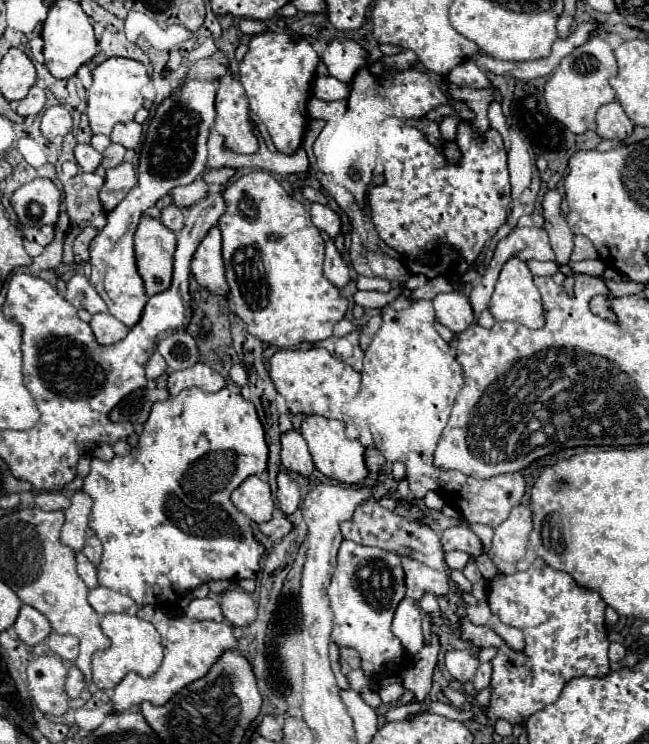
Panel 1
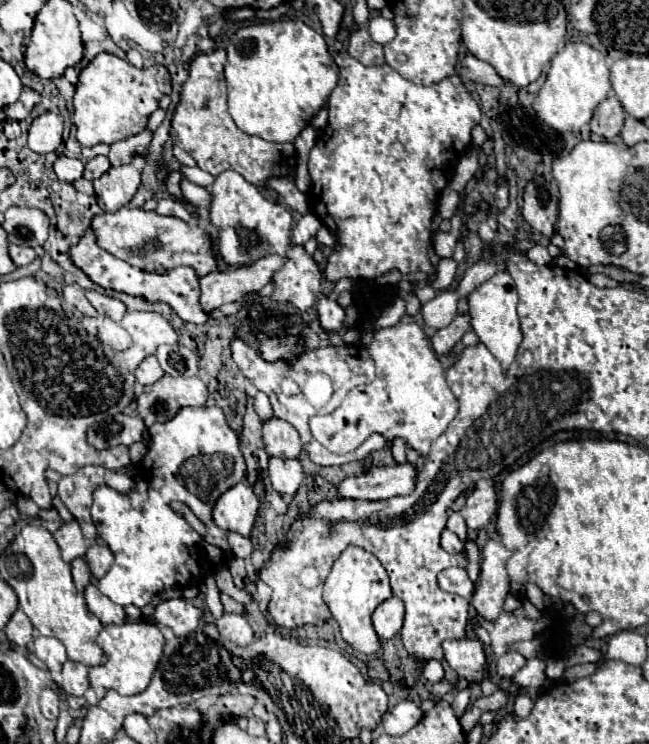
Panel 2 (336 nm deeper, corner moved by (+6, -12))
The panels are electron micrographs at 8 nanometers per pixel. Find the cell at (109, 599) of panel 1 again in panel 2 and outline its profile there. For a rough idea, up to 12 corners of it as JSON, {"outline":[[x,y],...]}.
{"outline":[[93,584],[85,588],[87,608],[107,624],[123,624],[123,606],[111,602]]}

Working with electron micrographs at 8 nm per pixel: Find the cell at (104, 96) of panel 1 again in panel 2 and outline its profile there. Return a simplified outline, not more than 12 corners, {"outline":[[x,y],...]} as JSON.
{"outline":[[97,54],[79,74],[73,124],[81,146],[145,130],[163,66]]}

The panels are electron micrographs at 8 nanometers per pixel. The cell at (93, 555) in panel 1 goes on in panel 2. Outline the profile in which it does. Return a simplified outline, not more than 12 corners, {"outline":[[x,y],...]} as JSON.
{"outline":[[89,546],[85,562],[99,580],[113,564],[107,546]]}

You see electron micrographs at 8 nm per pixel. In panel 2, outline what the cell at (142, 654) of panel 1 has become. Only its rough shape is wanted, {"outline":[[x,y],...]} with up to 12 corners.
{"outline":[[157,624],[105,626],[105,664],[89,668],[97,698],[143,692],[161,658]]}

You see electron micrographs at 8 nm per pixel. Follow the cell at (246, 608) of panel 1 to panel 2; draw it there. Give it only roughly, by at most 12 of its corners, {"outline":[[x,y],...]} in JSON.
{"outline":[[225,612],[217,618],[221,636],[237,646],[253,642],[245,616]]}

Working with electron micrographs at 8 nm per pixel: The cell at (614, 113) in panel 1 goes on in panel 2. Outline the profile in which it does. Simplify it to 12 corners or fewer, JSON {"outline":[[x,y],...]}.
{"outline":[[615,96],[605,98],[591,118],[591,132],[615,140],[625,112]]}

